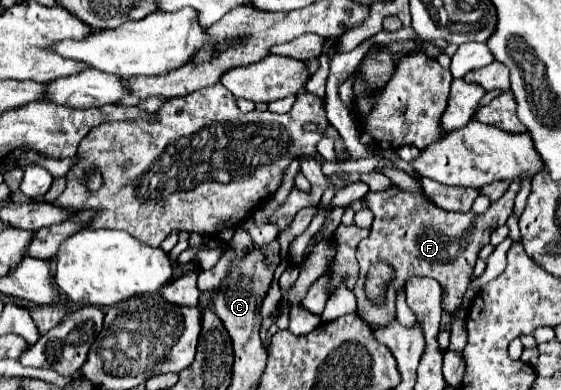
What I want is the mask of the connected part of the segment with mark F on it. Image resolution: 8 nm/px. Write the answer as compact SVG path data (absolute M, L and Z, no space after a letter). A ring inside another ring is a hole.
M514 180L502 198L498 198L496 202L490 202L488 210L476 216L474 216L474 210L468 210L468 212L442 210L434 206L434 202L430 202L422 194L422 190L418 192L402 190L394 182L388 190L368 192L364 200L374 214L374 222L370 228L370 236L358 244L358 252L356 252L360 274L354 286L354 296L358 302L360 318L364 318L364 322L372 328L388 326L396 318L396 294L404 288L406 280L412 276L428 276L438 280L442 288L442 308L444 312L454 314L462 304L462 294L466 292L466 286L470 284L470 276L474 272L478 252L490 242L492 230L506 224L508 216L512 214L514 198L518 190L520 190L520 184L518 180ZM376 260L386 260L394 268L394 280L388 286L382 306L373 305L364 296L364 276L368 272L368 266Z

